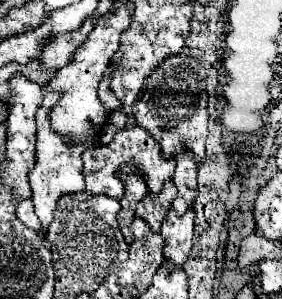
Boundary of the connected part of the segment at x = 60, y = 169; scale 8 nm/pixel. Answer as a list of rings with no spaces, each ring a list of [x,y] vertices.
[[[46,94],[44,96],[44,102],[42,106],[38,108],[36,112],[36,124],[38,124],[38,140],[36,140],[36,166],[34,170],[30,172],[30,188],[32,188],[32,202],[34,202],[34,208],[36,208],[36,216],[40,218],[40,224],[42,224],[42,230],[40,234],[46,236],[48,232],[48,226],[50,222],[54,220],[54,212],[56,212],[56,206],[58,206],[58,200],[64,196],[64,194],[72,194],[72,192],[80,192],[84,190],[84,178],[82,178],[82,158],[80,154],[86,150],[86,148],[94,148],[98,146],[98,142],[90,142],[86,146],[78,144],[74,148],[68,148],[66,142],[62,140],[60,134],[56,134],[52,128],[50,128],[50,120],[48,120],[48,114],[50,114],[50,108],[56,104],[58,100],[58,94]]]

